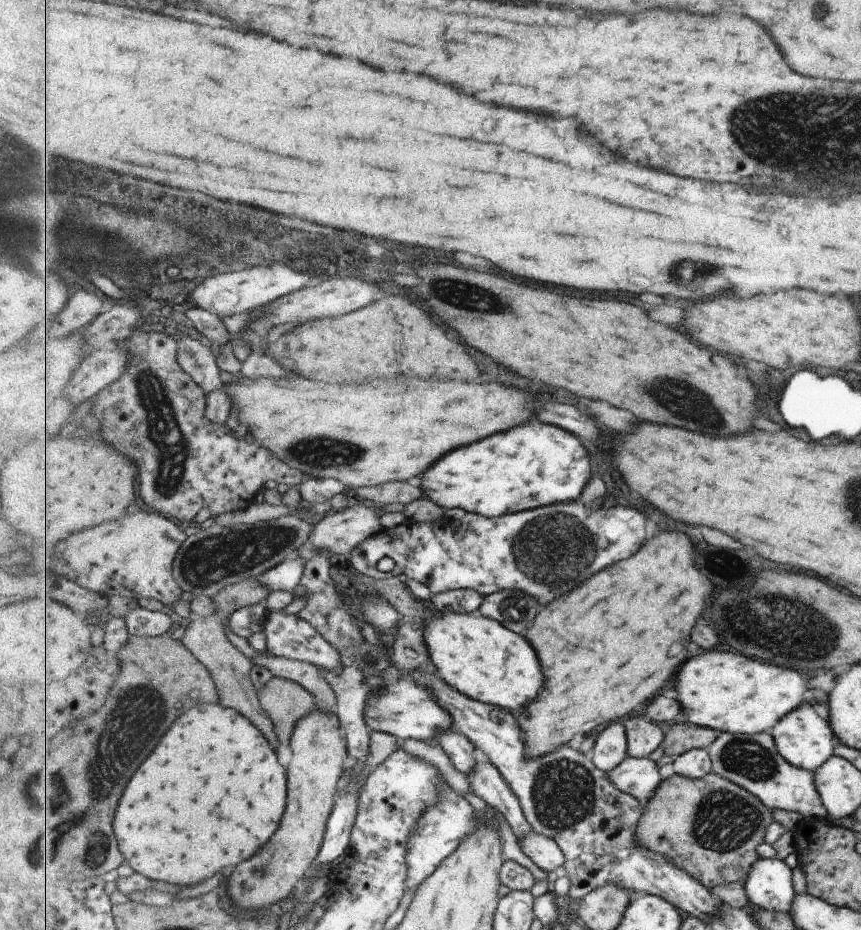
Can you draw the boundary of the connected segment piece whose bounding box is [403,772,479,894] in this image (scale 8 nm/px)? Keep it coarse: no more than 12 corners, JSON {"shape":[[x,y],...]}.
{"shape":[[440,772],[441,802],[407,844],[415,892],[479,828],[477,810]]}

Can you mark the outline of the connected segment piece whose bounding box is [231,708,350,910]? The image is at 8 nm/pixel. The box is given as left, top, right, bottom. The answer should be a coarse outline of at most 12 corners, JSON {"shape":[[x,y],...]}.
{"shape":[[336,712],[288,749],[275,838],[231,876],[231,902],[267,910],[318,858],[349,759]]}

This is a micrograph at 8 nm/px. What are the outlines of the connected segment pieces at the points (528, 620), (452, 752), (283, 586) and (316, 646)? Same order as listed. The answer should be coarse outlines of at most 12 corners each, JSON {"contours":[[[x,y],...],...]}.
{"contours":[[[521,590],[486,596],[479,612],[525,635],[539,600]],[[457,729],[437,734],[456,770],[471,774],[482,756]],[[307,557],[265,572],[256,579],[269,590],[293,591],[303,578]],[[268,613],[267,652],[341,676],[341,654],[298,614]]]}

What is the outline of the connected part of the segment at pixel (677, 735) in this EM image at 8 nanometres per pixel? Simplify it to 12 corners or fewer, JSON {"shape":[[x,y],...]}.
{"shape":[[675,723],[662,742],[664,754],[676,758],[707,749],[717,732],[696,724]]}

